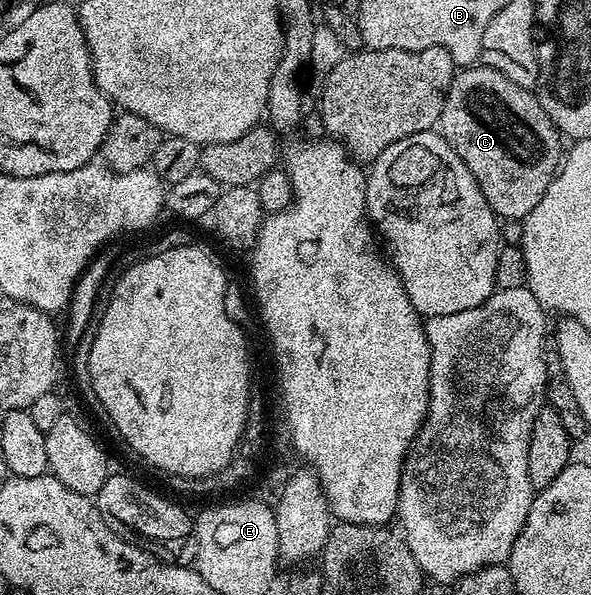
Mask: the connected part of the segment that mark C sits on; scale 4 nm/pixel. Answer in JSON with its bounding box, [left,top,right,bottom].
[440,65,564,221]

